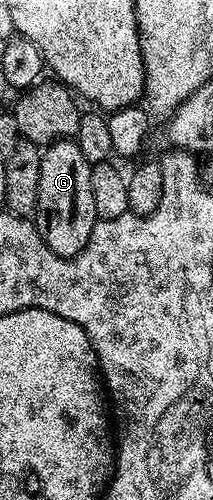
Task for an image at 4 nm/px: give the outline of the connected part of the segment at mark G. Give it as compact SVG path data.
M74 140L52 142L42 151L41 188L37 196L33 221L44 244L58 258L77 256L89 244L97 215L91 187L92 163L81 156L81 148Z

